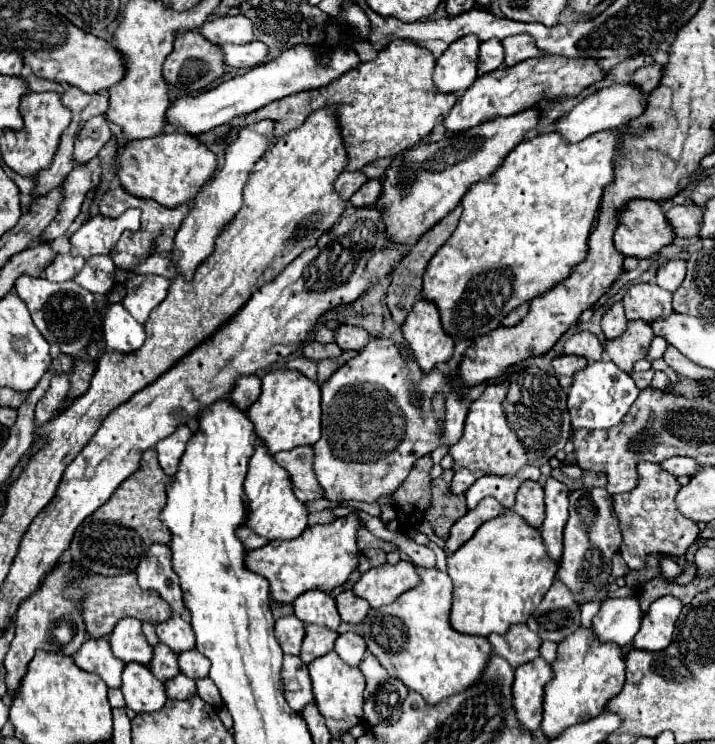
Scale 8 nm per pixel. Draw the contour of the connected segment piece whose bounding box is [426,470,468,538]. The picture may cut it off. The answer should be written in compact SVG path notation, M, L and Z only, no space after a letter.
M444 470L434 482L432 482L432 506L426 514L426 520L432 524L434 534L438 538L446 538L452 524L462 518L466 508L464 494L452 494L450 482L452 482L452 470Z

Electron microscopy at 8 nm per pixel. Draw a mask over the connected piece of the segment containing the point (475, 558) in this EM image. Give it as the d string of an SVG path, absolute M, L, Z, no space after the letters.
M526 480L518 488L512 510L484 522L464 546L448 556L448 576L454 582L454 604L450 614L454 630L478 636L490 636L492 632L504 634L510 624L526 622L522 618L528 618L532 610L536 610L554 584L558 570L558 564L548 556L538 530L542 522L544 488L540 482Z

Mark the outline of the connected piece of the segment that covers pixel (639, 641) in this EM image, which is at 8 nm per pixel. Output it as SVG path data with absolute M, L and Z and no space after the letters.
M664 596L652 602L648 616L642 620L642 628L632 640L632 648L646 652L660 652L668 648L680 610L682 602L672 596Z

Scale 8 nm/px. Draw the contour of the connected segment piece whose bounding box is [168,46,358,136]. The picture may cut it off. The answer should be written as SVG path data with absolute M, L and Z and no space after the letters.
M294 46L286 50L282 56L278 56L276 60L248 70L244 76L236 76L228 82L222 82L216 88L202 92L198 96L182 96L172 104L172 110L168 110L168 124L178 126L178 128L182 126L186 132L196 136L220 124L232 122L240 114L250 114L284 96L290 96L308 88L326 86L328 82L336 80L340 74L358 66L358 56L344 54L344 50L336 50L336 54L332 54L332 66L316 66L316 50L320 48L318 46Z

